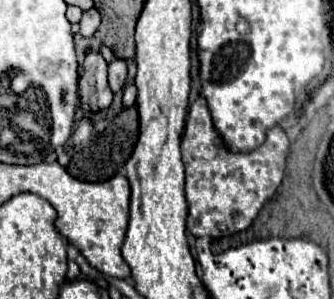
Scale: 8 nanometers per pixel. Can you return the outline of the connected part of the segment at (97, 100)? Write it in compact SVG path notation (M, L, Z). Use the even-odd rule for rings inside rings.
M87 51L83 72L78 81L78 99L86 115L106 111L112 105L112 91L108 85L108 63L98 51Z

